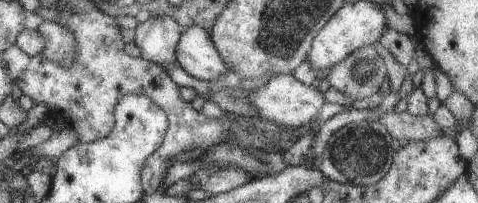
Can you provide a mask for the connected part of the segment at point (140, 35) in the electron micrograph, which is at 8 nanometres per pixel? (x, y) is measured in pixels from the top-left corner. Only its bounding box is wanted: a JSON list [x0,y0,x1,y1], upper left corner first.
[134,16,187,64]

